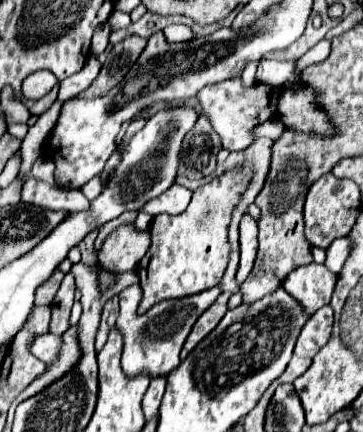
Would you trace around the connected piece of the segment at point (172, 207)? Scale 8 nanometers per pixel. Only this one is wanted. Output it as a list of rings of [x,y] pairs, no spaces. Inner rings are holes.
[[[173,185],[169,191],[165,191],[161,197],[149,201],[143,211],[147,211],[149,215],[161,215],[161,213],[169,213],[169,215],[177,215],[183,213],[189,205],[189,199],[192,197],[192,191],[181,187],[181,185]]]

